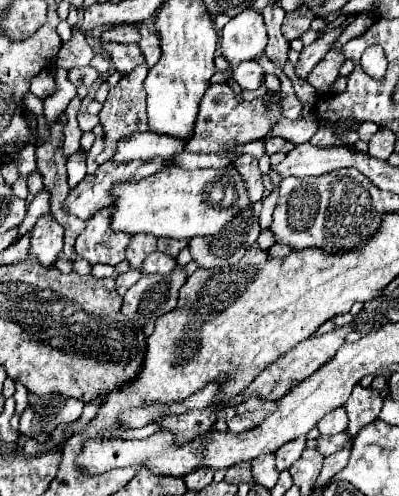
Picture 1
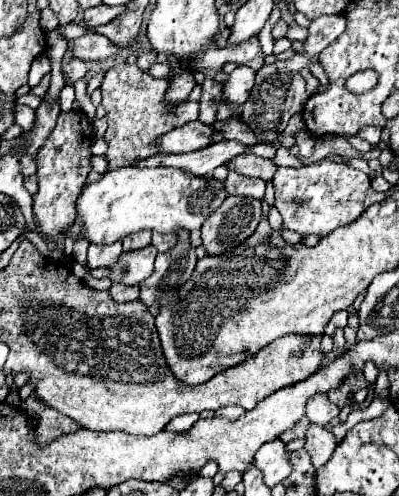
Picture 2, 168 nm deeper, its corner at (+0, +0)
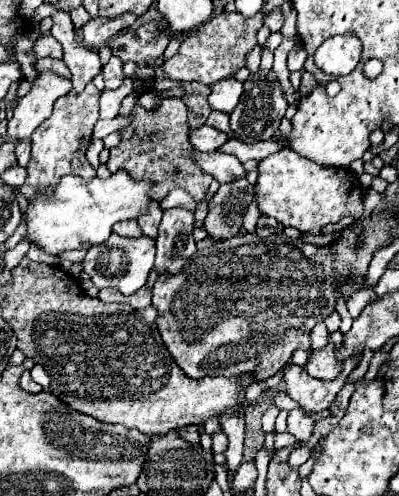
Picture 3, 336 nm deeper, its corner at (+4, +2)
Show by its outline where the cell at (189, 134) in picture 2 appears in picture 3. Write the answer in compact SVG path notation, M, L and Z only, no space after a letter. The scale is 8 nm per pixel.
M201 126L201 128L195 128L191 130L191 142L193 142L193 148L195 150L201 150L201 152L215 152L221 148L221 144L225 144L225 140L229 140L231 136L225 134L225 132L219 132L211 126Z

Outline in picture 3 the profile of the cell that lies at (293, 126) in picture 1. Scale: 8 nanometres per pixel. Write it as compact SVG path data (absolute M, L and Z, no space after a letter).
M254 198L253 204L250 204L249 208L247 208L247 212L245 212L245 222L243 222L243 228L245 228L249 234L255 234L257 220L259 220L259 210L257 208L256 198Z

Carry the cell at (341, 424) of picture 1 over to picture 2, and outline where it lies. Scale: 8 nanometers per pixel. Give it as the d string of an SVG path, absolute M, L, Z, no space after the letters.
M317 394L317 396L313 396L309 402L307 402L307 418L313 422L313 424L317 424L317 426L321 426L321 428L325 428L327 424L331 424L337 416L339 416L339 408L337 406L333 406L331 402L329 402L329 398L325 398L323 394Z

